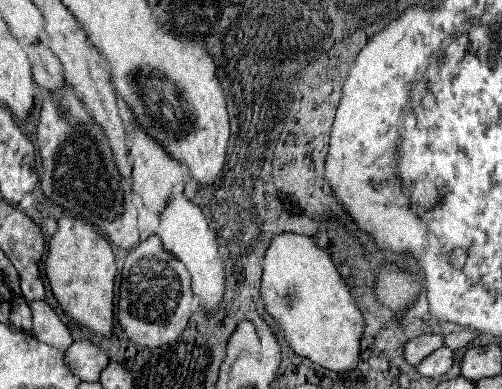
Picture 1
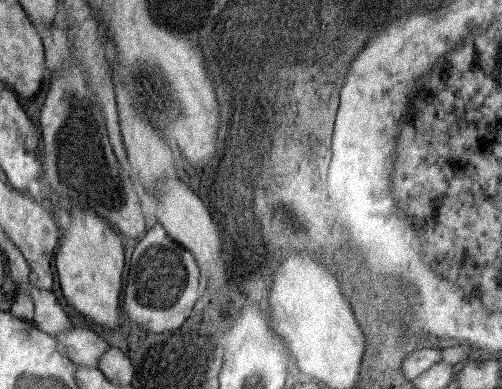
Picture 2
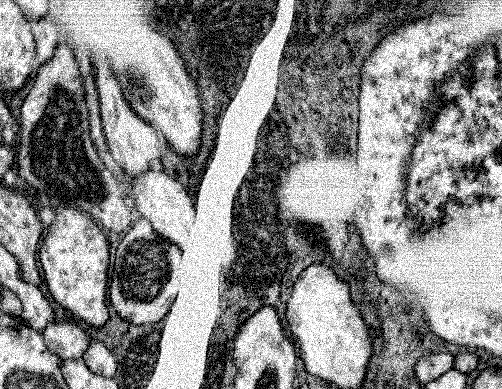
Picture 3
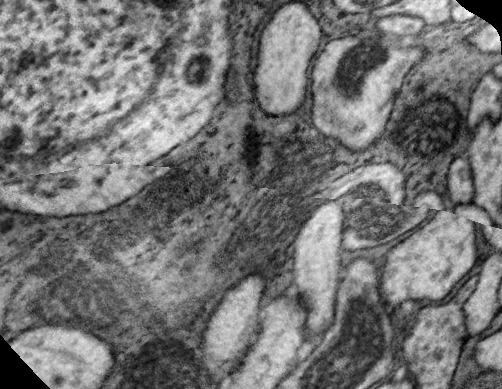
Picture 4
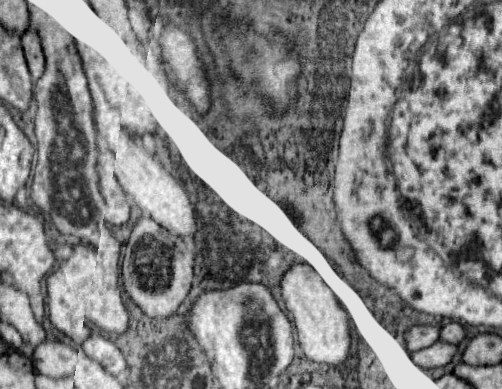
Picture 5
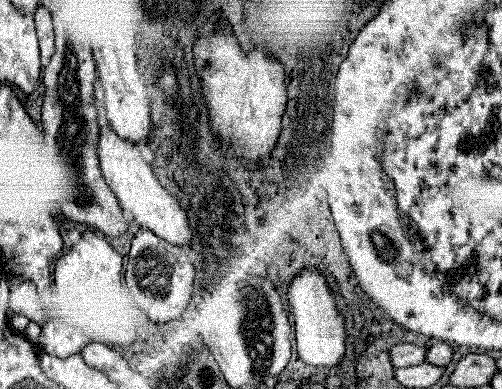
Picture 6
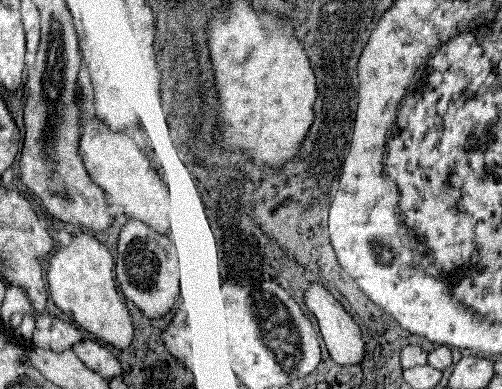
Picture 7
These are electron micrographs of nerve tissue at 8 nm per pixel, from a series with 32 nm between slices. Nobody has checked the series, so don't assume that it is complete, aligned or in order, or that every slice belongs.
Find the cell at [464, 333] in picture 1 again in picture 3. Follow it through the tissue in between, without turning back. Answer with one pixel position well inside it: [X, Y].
[465, 362]

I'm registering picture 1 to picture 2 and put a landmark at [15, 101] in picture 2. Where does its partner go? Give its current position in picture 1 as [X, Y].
[9, 116]

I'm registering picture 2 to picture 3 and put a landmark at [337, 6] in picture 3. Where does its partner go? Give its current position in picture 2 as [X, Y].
[332, 4]

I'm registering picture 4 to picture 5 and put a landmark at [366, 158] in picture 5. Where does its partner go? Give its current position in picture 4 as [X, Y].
[156, 124]

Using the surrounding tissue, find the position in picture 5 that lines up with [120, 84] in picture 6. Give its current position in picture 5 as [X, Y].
[114, 99]

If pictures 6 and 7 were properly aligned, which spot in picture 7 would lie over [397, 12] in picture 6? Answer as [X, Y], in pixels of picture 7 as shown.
[417, 0]

